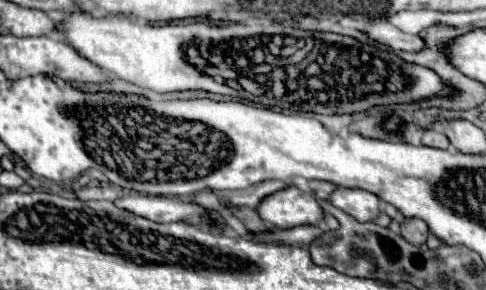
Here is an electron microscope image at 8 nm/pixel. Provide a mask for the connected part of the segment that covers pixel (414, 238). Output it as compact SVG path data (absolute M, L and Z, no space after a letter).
M406 218L402 222L402 236L414 246L424 244L428 234L430 234L428 224L424 224L424 220L420 220L420 218Z

